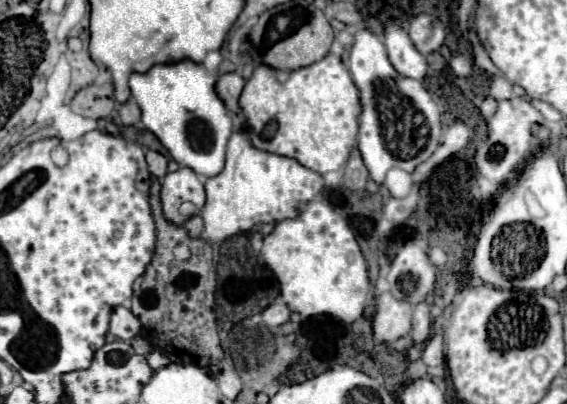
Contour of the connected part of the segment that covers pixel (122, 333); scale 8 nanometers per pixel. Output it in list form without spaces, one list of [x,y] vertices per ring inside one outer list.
[[[116,307],[114,311],[112,311],[112,317],[110,317],[110,335],[114,335],[114,337],[118,337],[118,339],[124,339],[124,341],[128,341],[128,339],[132,339],[132,337],[136,337],[138,333],[140,333],[140,327],[142,327],[142,323],[134,317],[134,313],[130,311],[130,309],[126,309],[126,307]]]

